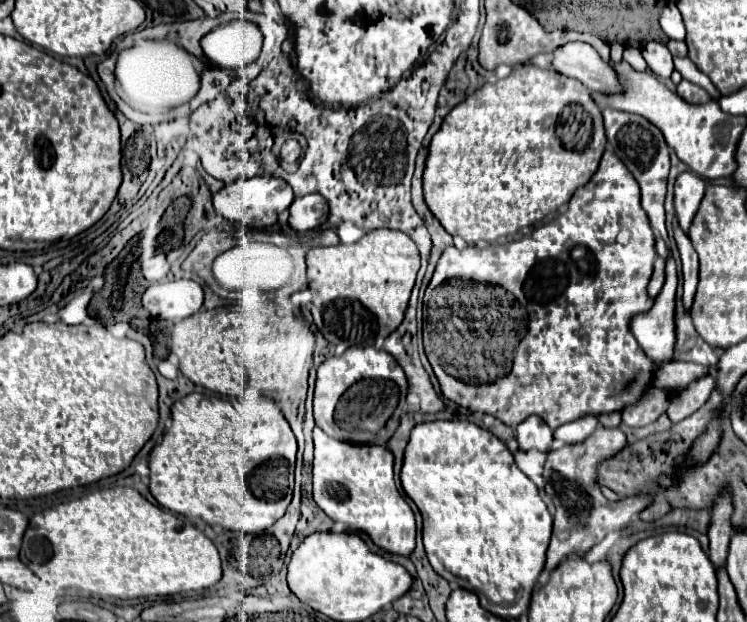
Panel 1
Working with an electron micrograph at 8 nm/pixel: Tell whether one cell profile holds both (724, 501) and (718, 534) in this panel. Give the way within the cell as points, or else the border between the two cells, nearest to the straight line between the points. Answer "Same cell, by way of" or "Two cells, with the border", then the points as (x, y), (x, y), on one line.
Same cell, by way of (721, 519)

